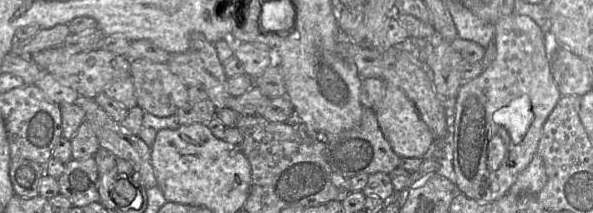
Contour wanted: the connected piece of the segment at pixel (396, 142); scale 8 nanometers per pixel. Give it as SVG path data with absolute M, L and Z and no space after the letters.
M385 84L385 94L374 112L379 127L399 158L422 158L434 147L434 137L426 124L421 120L415 106L400 89Z

